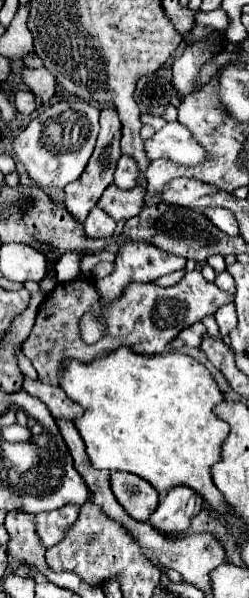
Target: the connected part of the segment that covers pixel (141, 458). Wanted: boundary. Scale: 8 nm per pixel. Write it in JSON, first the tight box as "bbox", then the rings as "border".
{"bbox":[59,347,229,519],"border":[[[119,347],[91,363],[81,363],[75,359],[63,361],[63,373],[59,375],[59,387],[69,395],[69,399],[83,407],[83,415],[73,421],[77,427],[87,457],[97,469],[127,471],[149,481],[159,493],[169,491],[175,485],[187,485],[195,489],[209,505],[219,513],[219,519],[227,519],[227,503],[211,481],[211,465],[221,457],[221,441],[229,435],[229,425],[213,413],[213,405],[223,401],[223,395],[211,377],[211,373],[185,353],[159,353],[159,355],[139,355],[129,347]]]}

